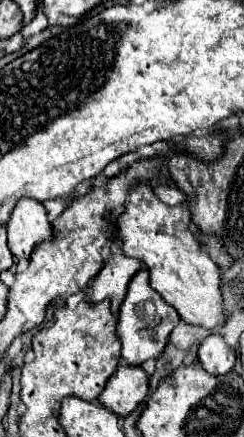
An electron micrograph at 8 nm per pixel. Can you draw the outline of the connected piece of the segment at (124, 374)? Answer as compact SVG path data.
M118 366L118 370L108 378L104 392L98 402L106 410L114 410L116 416L132 414L138 404L148 394L148 376L140 366Z

